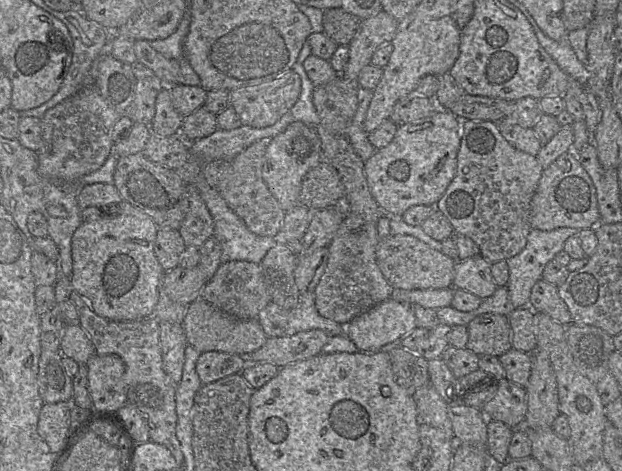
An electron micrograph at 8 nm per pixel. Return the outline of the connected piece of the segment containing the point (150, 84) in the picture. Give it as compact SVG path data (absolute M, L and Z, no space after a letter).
M135 62L131 66L136 78L135 96L127 110L127 114L123 115L129 116L131 119L133 119L134 122L149 126L155 115L155 104L157 96L164 87L168 86L165 86L163 82L154 74L154 72L144 65Z

